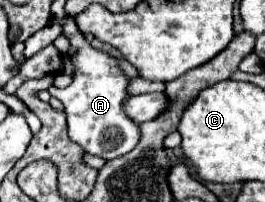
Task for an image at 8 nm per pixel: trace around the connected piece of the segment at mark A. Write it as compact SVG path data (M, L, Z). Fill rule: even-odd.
M63 16L57 18L63 24L63 34L69 38L71 46L77 48L77 54L71 56L73 64L75 64L75 74L73 74L73 84L69 84L67 88L59 90L59 92L51 92L53 96L57 96L67 112L67 122L69 122L69 138L77 144L83 146L83 150L87 154L93 156L101 156L101 158L115 158L115 156L123 156L129 150L135 148L137 140L139 140L139 126L129 120L123 112L121 112L121 102L129 96L127 94L127 82L129 78L121 72L117 60L108 53L93 50L85 38L83 32L79 30L77 22L73 16ZM117 130L117 134L121 136L121 142L115 148L105 148L107 144L107 132Z

